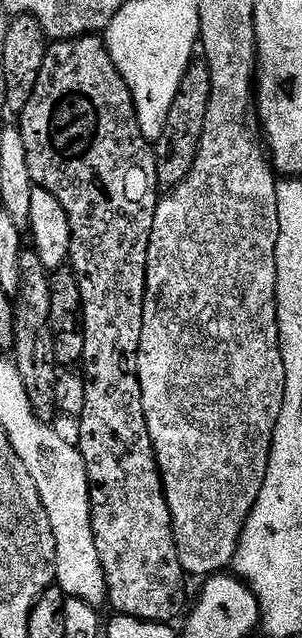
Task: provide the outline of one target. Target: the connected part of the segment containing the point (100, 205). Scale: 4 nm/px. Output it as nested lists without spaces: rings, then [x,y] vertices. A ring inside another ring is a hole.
[[[89,35],[71,37],[69,41],[52,41],[46,55],[42,59],[42,71],[38,75],[38,83],[34,87],[34,95],[30,95],[30,103],[26,103],[23,113],[18,117],[18,128],[22,135],[22,143],[26,143],[26,164],[30,167],[30,179],[37,189],[50,191],[58,203],[62,203],[62,211],[66,211],[66,219],[70,227],[70,247],[68,261],[70,269],[76,276],[78,291],[81,292],[82,330],[85,337],[85,351],[82,360],[82,372],[86,383],[86,403],[82,407],[82,415],[78,418],[80,425],[80,441],[78,448],[86,463],[88,476],[88,494],[92,504],[92,530],[94,531],[94,547],[98,547],[98,559],[102,563],[102,571],[106,579],[108,595],[107,604],[116,608],[117,614],[126,617],[137,617],[143,621],[175,622],[175,617],[184,609],[184,580],[186,574],[180,566],[176,540],[172,530],[170,507],[166,503],[164,484],[160,478],[160,468],[156,462],[156,452],[150,439],[150,431],[146,427],[146,415],[142,407],[142,387],[138,379],[138,351],[142,343],[142,319],[146,303],[146,287],[148,286],[148,252],[150,251],[150,235],[154,231],[154,215],[162,193],[158,188],[160,180],[156,174],[156,150],[153,142],[142,135],[142,127],[138,123],[136,104],[132,98],[126,79],[118,71],[114,59],[108,54],[108,46],[103,36]]]

